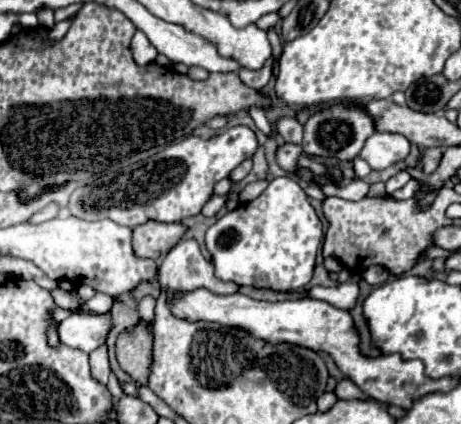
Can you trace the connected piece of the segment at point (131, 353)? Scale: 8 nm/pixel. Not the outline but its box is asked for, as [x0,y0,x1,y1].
[117,321,151,385]

